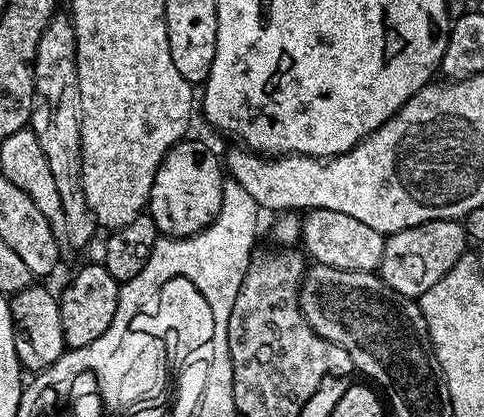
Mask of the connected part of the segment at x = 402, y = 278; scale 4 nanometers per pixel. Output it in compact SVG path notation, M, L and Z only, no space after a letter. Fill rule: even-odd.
M435 219L421 227L395 231L384 241L378 274L384 284L399 295L419 297L426 293L464 255L466 236L463 222L455 219Z

